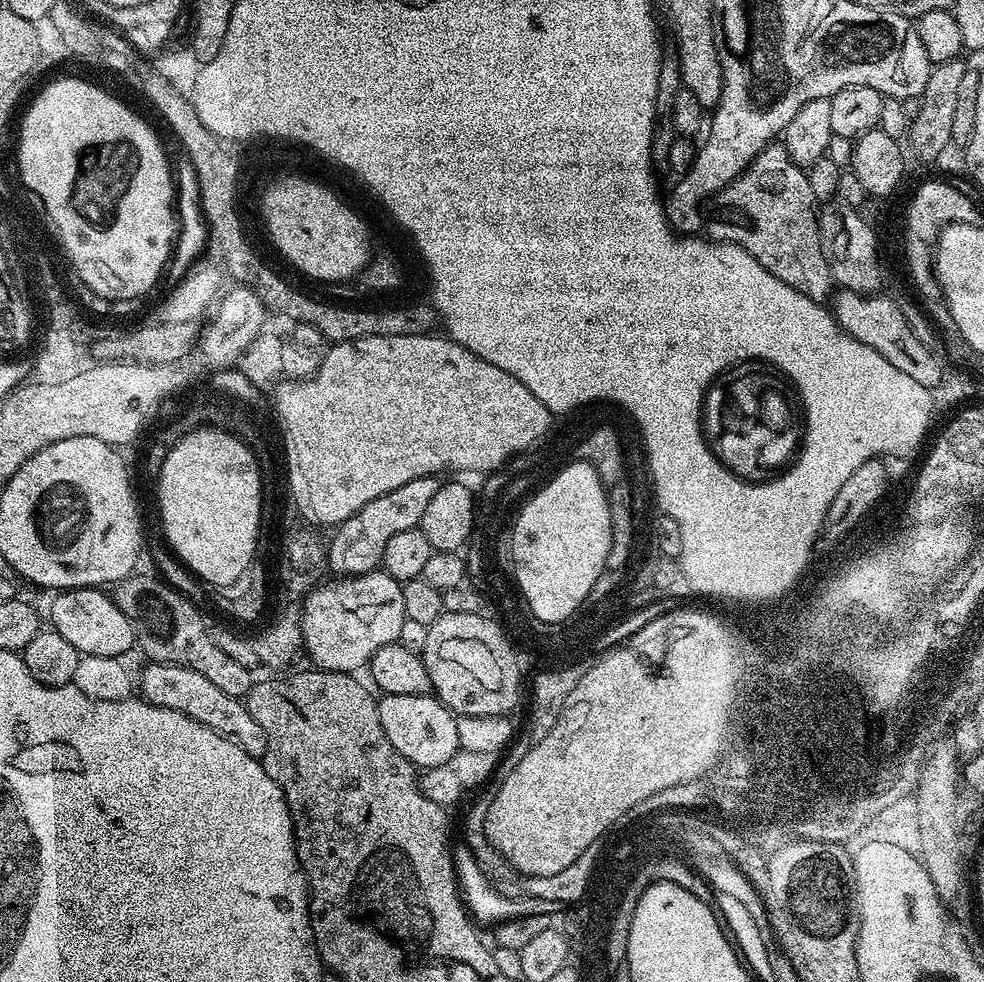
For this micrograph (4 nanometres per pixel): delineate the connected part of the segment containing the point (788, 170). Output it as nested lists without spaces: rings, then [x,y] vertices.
[[[783,143],[763,148],[737,180],[716,193],[714,203],[712,221],[706,224],[711,239],[745,248],[774,278],[794,286],[806,298],[824,302],[833,295],[832,271],[820,241],[818,197],[810,190],[807,171],[792,161]]]

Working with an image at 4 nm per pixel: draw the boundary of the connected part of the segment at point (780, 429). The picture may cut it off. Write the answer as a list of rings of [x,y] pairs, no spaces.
[[[745,362],[727,369],[709,385],[702,412],[702,422],[710,428],[710,440],[716,442],[718,454],[751,454],[772,444],[772,464],[766,460],[750,472],[740,470],[740,475],[748,474],[748,482],[789,476],[799,460],[804,460],[800,445],[804,443],[806,430],[812,429],[812,424],[806,423],[804,388],[795,385],[795,377],[785,375],[780,364]]]

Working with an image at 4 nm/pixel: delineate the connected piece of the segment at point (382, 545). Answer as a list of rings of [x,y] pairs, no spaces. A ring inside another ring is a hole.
[[[423,476],[406,482],[406,486],[398,486],[398,490],[390,490],[374,502],[366,502],[362,510],[358,510],[350,518],[346,518],[331,537],[328,552],[328,566],[333,573],[344,578],[360,576],[363,572],[377,571],[383,565],[386,545],[394,534],[402,534],[402,530],[417,527],[426,514],[426,506],[430,498],[434,498],[438,487],[436,476]]]

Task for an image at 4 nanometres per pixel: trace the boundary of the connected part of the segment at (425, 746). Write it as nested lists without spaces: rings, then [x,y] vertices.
[[[381,695],[378,700],[378,718],[382,718],[382,730],[386,730],[390,746],[394,746],[394,750],[398,750],[398,754],[417,769],[438,766],[449,760],[454,753],[461,751],[456,716],[435,695]]]

